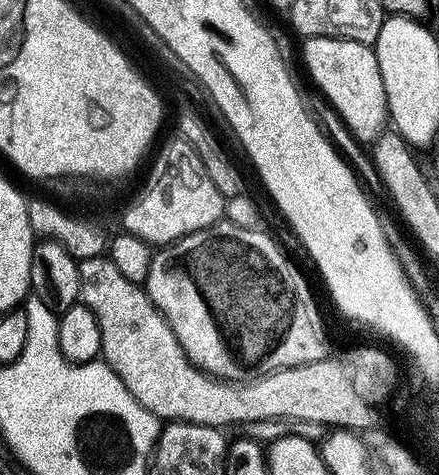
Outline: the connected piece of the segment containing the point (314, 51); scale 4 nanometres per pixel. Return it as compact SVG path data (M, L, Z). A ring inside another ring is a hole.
M310 37L303 42L304 61L316 85L328 96L328 101L340 112L348 129L360 141L374 143L390 125L386 87L379 70L373 46L339 41L329 37Z

